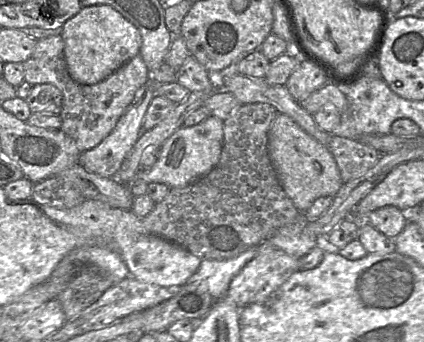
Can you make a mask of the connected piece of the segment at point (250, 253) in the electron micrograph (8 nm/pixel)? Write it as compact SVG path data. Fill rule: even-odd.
M255 245L231 259L203 259L186 284L205 281L210 295L217 302L226 295L232 278L256 255L258 250L259 245Z

